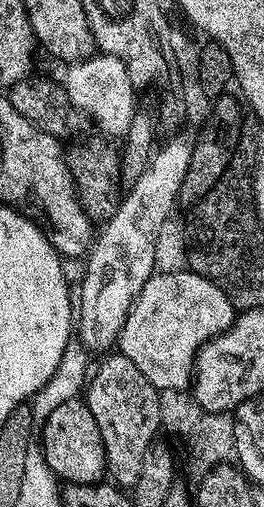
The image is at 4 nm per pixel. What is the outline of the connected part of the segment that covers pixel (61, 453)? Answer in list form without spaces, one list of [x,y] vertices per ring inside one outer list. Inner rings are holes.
[[[82,397],[57,404],[57,408],[53,408],[53,412],[49,412],[49,416],[41,423],[41,430],[41,449],[56,478],[67,484],[89,484],[100,481],[107,474],[107,457],[101,431],[97,428],[97,420],[93,420],[93,412],[89,412]]]

